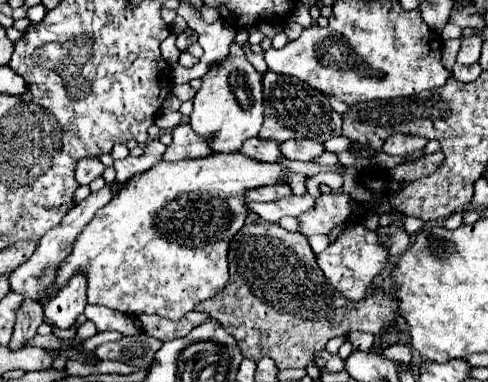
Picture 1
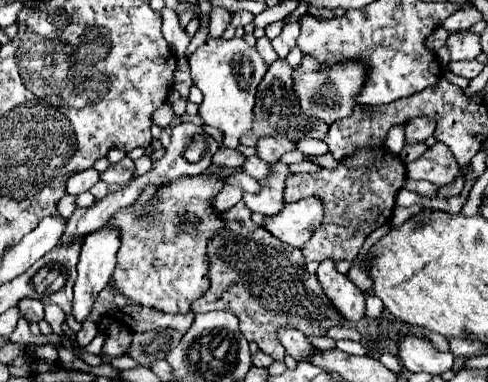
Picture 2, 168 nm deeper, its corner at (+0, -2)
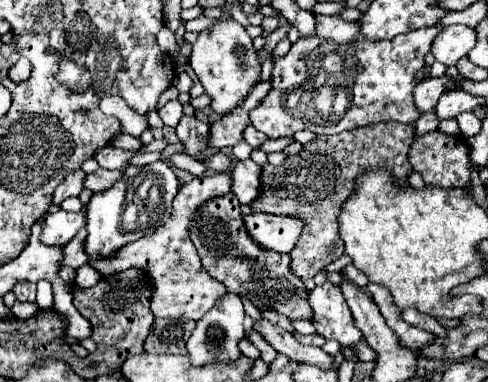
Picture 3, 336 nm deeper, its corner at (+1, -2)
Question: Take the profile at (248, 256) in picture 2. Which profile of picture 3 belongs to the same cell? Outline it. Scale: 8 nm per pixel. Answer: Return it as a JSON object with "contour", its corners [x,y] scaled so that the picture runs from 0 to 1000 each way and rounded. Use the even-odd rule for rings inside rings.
{"contour":[[[459,508],[455,518],[439,518],[426,529],[398,571],[389,592],[389,623],[406,654],[414,696],[434,717],[434,728],[451,733],[467,764],[508,780],[533,812],[561,812],[570,822],[590,827],[594,838],[635,838],[639,806],[631,796],[631,759],[594,702],[594,670],[561,654],[537,649],[508,613],[492,529],[480,508]]]}

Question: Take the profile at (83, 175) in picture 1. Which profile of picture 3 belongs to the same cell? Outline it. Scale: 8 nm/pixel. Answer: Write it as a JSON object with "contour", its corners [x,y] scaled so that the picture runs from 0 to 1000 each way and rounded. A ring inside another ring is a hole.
{"contour":[[[156,445],[139,455],[131,476],[111,497],[111,534],[131,529],[139,513],[164,513],[164,503],[172,497],[172,466],[176,466],[172,445]]]}

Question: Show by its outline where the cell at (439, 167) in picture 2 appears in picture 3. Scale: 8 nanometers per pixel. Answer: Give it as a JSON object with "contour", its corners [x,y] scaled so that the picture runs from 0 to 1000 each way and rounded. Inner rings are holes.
{"contour":[[[877,346],[869,356],[857,356],[844,377],[844,393],[836,403],[836,419],[844,440],[869,466],[873,487],[898,487],[898,492],[951,492],[963,471],[963,408],[955,377],[939,356],[914,356],[906,346]]]}

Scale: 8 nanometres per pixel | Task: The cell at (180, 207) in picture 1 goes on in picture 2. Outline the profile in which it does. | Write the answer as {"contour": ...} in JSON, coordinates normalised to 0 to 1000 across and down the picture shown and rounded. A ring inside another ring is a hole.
{"contour":[[[379,461],[326,503],[330,534],[322,534],[318,576],[277,560],[256,545],[223,576],[223,592],[248,597],[248,649],[240,665],[240,702],[232,712],[232,743],[260,780],[314,801],[330,817],[367,822],[428,759],[424,728],[424,634],[457,592],[457,576],[432,545],[432,518],[453,497],[461,461]]]}

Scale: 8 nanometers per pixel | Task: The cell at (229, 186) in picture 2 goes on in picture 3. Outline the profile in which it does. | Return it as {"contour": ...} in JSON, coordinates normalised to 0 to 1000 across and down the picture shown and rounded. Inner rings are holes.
{"contour":[[[422,455],[402,461],[393,476],[377,482],[352,534],[352,560],[316,607],[291,618],[287,628],[270,634],[266,644],[254,644],[242,660],[242,675],[234,686],[193,686],[193,702],[205,717],[234,723],[254,712],[258,702],[287,702],[311,738],[311,775],[307,775],[307,812],[316,832],[385,832],[385,838],[410,838],[459,770],[463,754],[422,717],[418,696],[410,691],[410,675],[398,654],[398,639],[389,634],[389,581],[402,565],[402,555],[430,529],[434,518],[459,513],[471,503],[475,466],[471,455]],[[451,743],[451,764],[434,749]]]}

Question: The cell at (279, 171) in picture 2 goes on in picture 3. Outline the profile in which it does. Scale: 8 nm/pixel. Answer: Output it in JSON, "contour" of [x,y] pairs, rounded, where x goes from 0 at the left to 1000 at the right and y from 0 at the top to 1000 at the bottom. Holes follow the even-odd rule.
{"contour":[[[500,419],[500,424],[484,424],[480,445],[475,445],[475,503],[488,513],[492,534],[520,534],[520,524],[529,524],[533,513],[533,461],[537,461],[537,440],[529,429],[520,429],[516,419]]]}

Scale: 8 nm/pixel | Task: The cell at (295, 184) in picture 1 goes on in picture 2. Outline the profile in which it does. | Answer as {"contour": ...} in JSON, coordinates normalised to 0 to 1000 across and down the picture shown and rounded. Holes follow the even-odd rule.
{"contour":[[[506,408],[506,424],[498,429],[498,445],[518,461],[518,466],[539,466],[547,450],[551,450],[551,429],[543,429],[535,414],[527,408]]]}

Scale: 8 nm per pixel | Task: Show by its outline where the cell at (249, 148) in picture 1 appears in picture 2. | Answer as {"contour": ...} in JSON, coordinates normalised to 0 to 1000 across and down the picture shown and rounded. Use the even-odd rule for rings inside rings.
{"contour":[[[449,387],[436,408],[436,435],[445,440],[494,440],[502,424],[502,408],[490,403],[486,393],[473,393],[473,387]]]}

